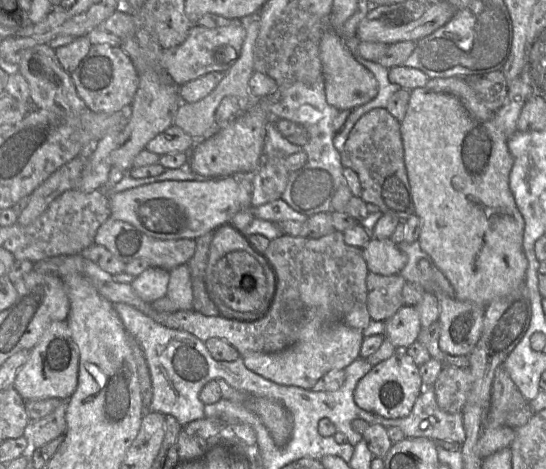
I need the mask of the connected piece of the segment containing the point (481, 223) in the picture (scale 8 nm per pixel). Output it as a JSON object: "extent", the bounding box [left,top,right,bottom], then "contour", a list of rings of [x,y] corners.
{"extent":[400,77,528,306],"contour":[[[463,77],[432,78],[424,87],[410,91],[410,100],[404,119],[400,122],[401,138],[404,149],[404,162],[414,203],[414,213],[421,220],[418,242],[445,275],[460,301],[471,301],[481,306],[496,298],[508,295],[525,282],[528,261],[523,250],[524,219],[521,215],[509,186],[509,176],[513,157],[508,148],[506,137],[494,123],[495,112],[491,111],[468,86]]]}

